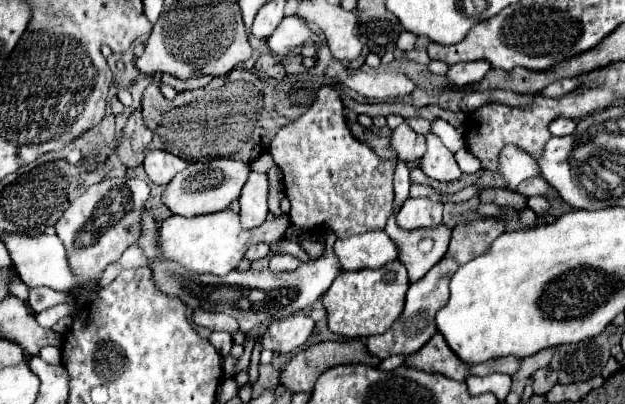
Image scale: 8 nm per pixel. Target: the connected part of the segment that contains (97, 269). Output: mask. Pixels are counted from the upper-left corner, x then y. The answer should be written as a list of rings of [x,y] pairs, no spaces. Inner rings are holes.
[[[105,178],[71,202],[55,224],[55,230],[65,244],[73,272],[79,272],[79,276],[101,276],[107,264],[119,260],[121,254],[139,240],[141,214],[147,198],[149,186],[139,178]]]

